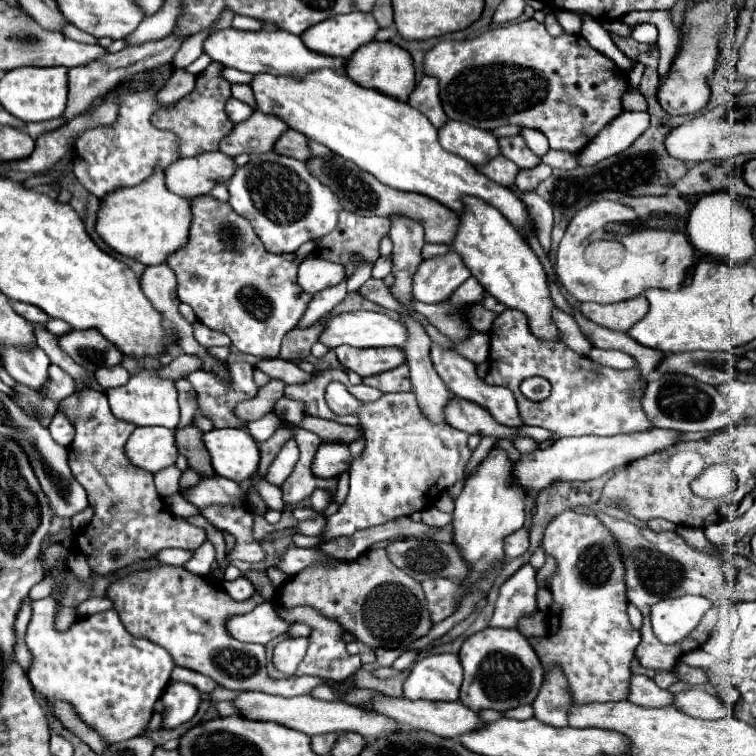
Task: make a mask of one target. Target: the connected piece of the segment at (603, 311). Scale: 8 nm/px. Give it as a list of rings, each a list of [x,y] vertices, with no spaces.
[[[636,296],[630,300],[616,302],[616,304],[584,302],[580,306],[580,312],[598,326],[628,332],[630,326],[648,312],[648,300],[646,300],[646,296]]]

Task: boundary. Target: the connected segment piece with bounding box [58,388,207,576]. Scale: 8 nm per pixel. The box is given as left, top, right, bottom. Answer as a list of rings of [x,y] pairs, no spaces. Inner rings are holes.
[[[84,388],[60,400],[58,410],[62,410],[76,428],[76,438],[68,448],[70,470],[86,490],[88,502],[94,508],[92,520],[74,532],[74,552],[86,556],[92,572],[110,576],[126,566],[150,562],[164,548],[196,550],[206,541],[204,528],[186,524],[180,516],[172,516],[164,498],[156,494],[152,474],[128,462],[124,444],[136,426],[118,420],[110,412],[104,392]]]

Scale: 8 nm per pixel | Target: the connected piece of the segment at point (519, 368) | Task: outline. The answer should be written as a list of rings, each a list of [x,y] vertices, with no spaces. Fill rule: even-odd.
[[[504,310],[492,324],[488,364],[490,370],[486,374],[486,382],[508,386],[516,396],[524,424],[552,430],[554,440],[584,434],[612,436],[652,428],[640,406],[646,382],[640,380],[638,370],[606,368],[592,362],[590,358],[578,356],[564,342],[540,342],[538,338],[532,338],[526,316],[518,310]],[[532,376],[542,376],[552,384],[550,396],[542,402],[530,402],[520,392],[520,382]]]

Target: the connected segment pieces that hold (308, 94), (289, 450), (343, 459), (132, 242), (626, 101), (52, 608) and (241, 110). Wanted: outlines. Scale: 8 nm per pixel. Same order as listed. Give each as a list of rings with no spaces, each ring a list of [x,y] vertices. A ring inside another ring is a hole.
[[[318,70],[304,80],[270,74],[256,74],[254,78],[256,80],[252,80],[250,86],[258,110],[280,116],[290,128],[328,146],[338,156],[370,172],[382,184],[434,198],[456,214],[464,212],[464,196],[476,196],[498,208],[526,242],[530,236],[538,234],[536,222],[520,196],[510,188],[488,180],[460,156],[448,154],[436,138],[438,130],[420,114],[420,110],[408,106],[408,102],[362,88],[346,74],[334,70]]]
[[[294,439],[288,440],[278,452],[276,460],[272,462],[272,466],[268,468],[268,474],[266,474],[266,482],[270,484],[276,484],[276,486],[282,486],[282,482],[288,478],[288,474],[292,472],[296,460],[300,455],[299,448]]]
[[[322,444],[316,452],[316,458],[312,462],[312,472],[318,478],[332,478],[348,470],[352,464],[352,456],[348,452],[348,446],[344,444]]]
[[[156,170],[156,174],[140,182],[140,186],[116,190],[116,194],[108,194],[108,198],[100,202],[96,214],[96,232],[118,254],[152,266],[162,264],[168,254],[172,254],[186,242],[190,220],[190,202],[182,196],[172,194],[164,186],[164,172]]]
[[[628,88],[628,92],[624,94],[622,98],[622,104],[624,104],[624,110],[646,110],[648,104],[646,100],[640,96],[640,92],[636,88]]]
[[[52,596],[32,602],[32,618],[26,632],[26,644],[34,658],[28,672],[32,688],[46,700],[52,714],[56,700],[68,702],[76,716],[108,744],[144,734],[154,702],[162,696],[176,666],[172,656],[162,646],[128,634],[116,610],[80,616],[68,630],[56,628],[58,610],[60,602]]]
[[[230,98],[230,100],[226,102],[226,114],[228,114],[230,122],[240,124],[240,122],[244,122],[246,118],[250,118],[252,108],[246,106],[246,104],[242,104],[242,102],[238,102],[236,98]]]

